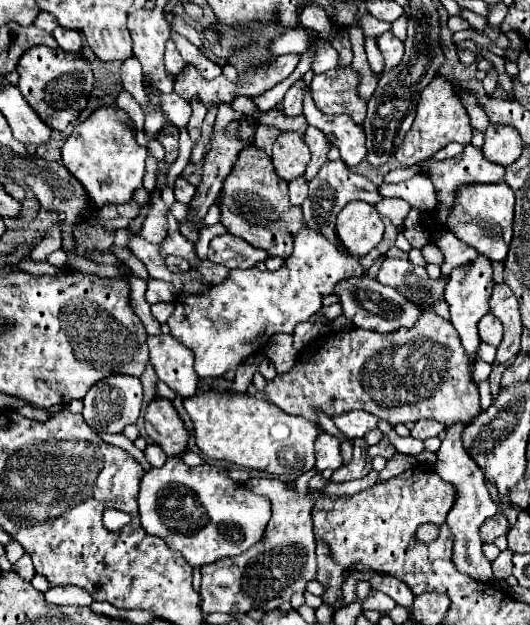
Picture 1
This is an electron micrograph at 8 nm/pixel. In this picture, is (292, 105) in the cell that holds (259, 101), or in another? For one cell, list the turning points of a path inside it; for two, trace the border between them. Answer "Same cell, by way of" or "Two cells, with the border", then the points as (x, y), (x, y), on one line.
Two cells, with the border (279, 107), (284, 102), (284, 97), (286, 96), (286, 93), (302, 78)

